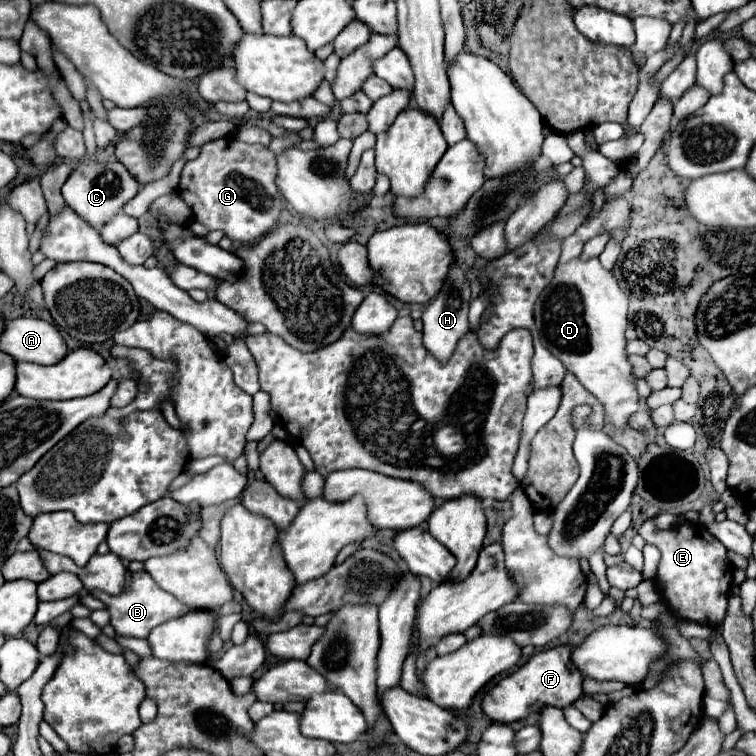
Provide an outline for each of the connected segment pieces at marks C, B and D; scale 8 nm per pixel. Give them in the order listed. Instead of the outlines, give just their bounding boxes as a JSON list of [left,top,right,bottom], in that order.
[[62,160,140,226],[90,570,195,638],[534,258,638,434]]

